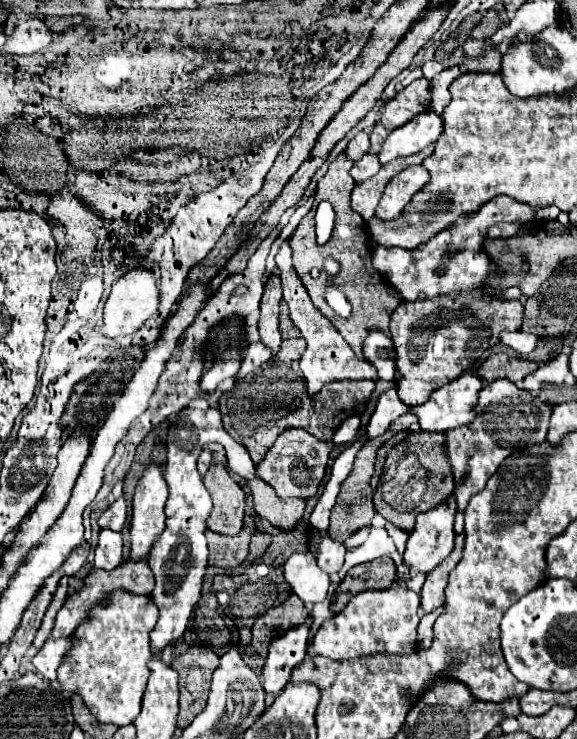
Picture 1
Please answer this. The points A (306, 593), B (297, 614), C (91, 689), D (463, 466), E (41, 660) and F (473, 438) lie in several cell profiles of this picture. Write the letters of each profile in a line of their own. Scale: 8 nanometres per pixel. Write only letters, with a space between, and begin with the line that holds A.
A
B
C
D F
E

